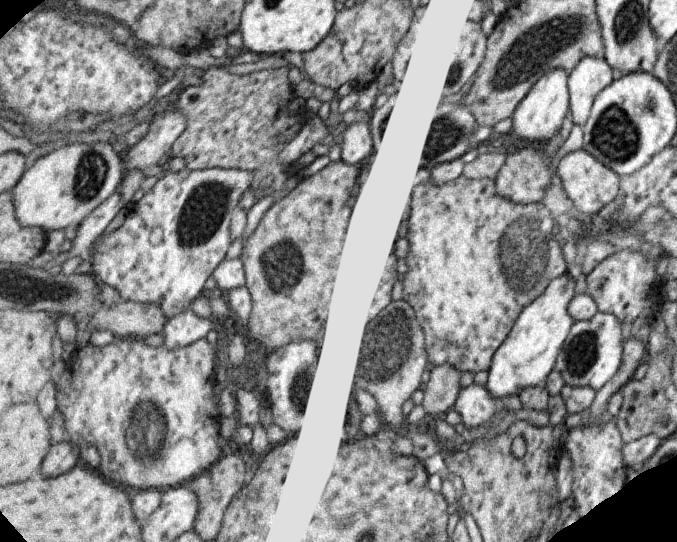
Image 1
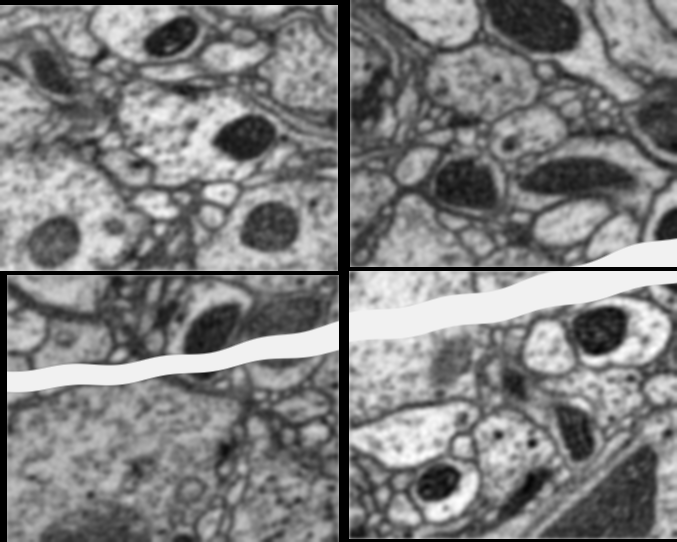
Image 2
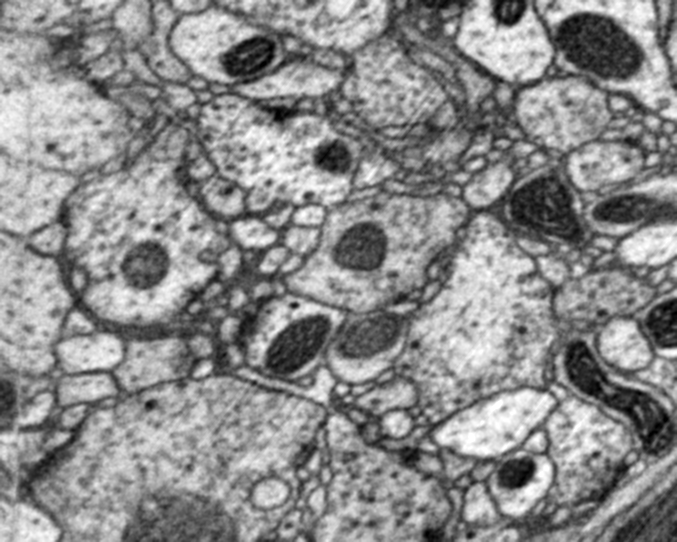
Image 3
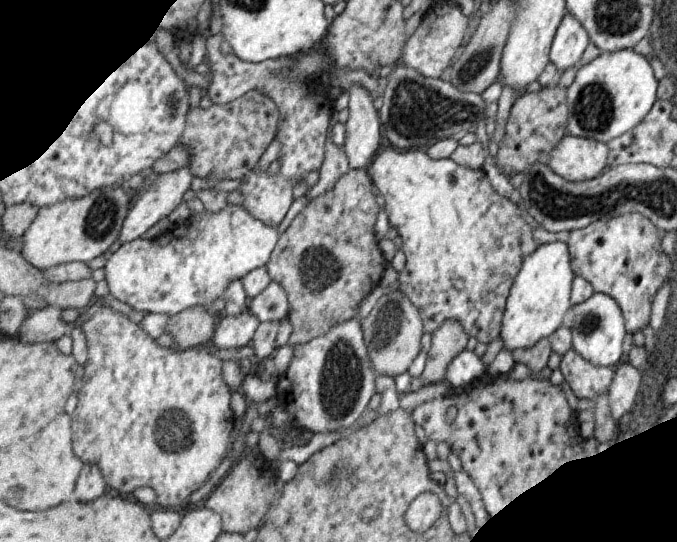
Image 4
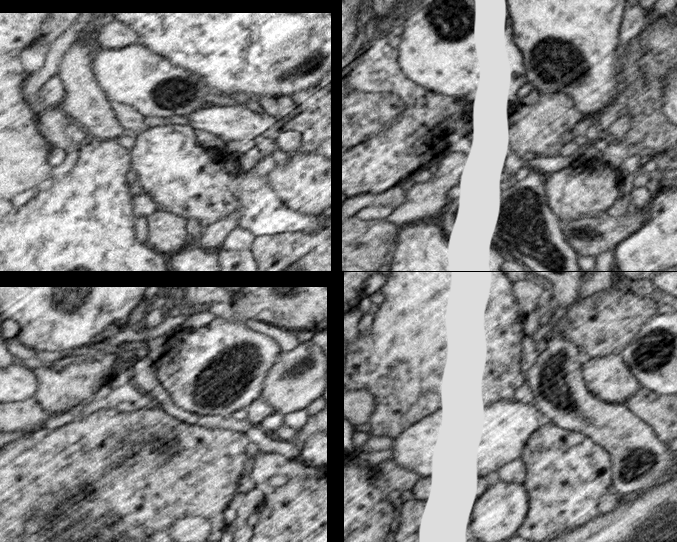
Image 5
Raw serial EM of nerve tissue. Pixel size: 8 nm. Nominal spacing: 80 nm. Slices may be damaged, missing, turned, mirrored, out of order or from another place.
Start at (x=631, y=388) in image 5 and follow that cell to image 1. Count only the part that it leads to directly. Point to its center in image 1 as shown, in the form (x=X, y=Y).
(x=590, y=183)

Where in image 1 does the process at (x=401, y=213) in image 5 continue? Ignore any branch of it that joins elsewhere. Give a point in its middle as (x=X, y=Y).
(x=357, y=142)

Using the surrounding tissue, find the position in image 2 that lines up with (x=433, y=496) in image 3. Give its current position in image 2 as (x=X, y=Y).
(x=356, y=498)

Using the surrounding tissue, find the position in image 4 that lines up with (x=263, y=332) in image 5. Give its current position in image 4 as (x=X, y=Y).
(x=338, y=319)

